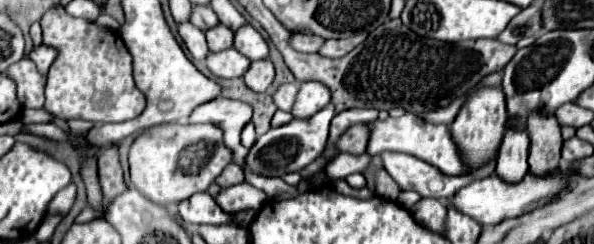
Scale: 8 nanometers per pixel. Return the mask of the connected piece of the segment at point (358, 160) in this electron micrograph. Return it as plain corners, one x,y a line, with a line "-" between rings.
341,152
341,154
337,154
337,156
327,164
325,174
327,174
327,178
329,178
331,182
335,182
335,180
347,178
347,176
353,174
353,172
365,174
365,170
369,168
369,164
371,164
371,156
369,156
369,154
351,156
351,154
347,154
347,152

